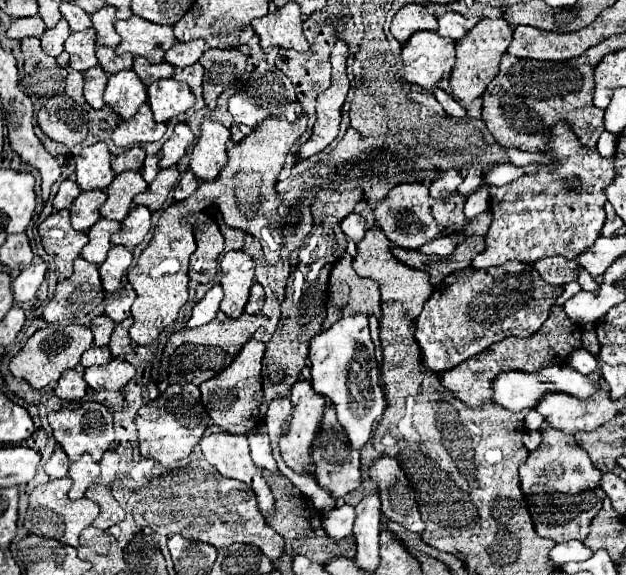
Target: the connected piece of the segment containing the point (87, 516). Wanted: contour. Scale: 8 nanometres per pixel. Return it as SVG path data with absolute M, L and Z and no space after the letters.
M61 477L61 479L51 479L45 485L37 485L31 491L27 513L25 513L25 529L29 533L47 539L57 539L71 547L79 547L79 535L85 527L89 527L95 521L95 517L99 515L99 505L89 501L87 497L71 501L67 497L69 487L71 487L69 477Z

